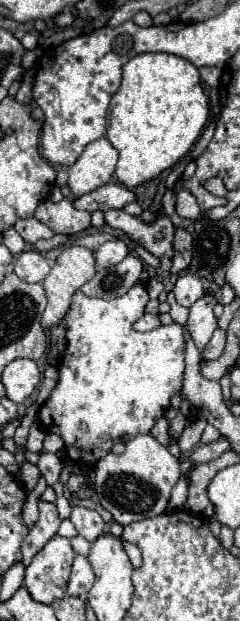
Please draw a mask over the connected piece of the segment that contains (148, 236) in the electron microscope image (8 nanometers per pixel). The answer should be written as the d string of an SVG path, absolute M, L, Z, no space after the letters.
M107 209L105 211L105 223L115 227L115 229L123 229L133 241L139 241L155 257L171 259L175 225L167 215L153 221L153 223L143 223L141 219L127 215L121 209Z

